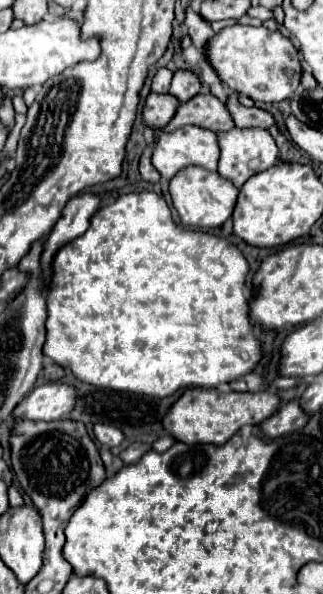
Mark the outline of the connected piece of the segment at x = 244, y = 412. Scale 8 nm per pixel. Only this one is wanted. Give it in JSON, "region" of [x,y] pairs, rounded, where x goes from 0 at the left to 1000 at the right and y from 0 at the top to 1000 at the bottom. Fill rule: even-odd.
{"region":[[[579,653],[573,663],[529,684],[517,704],[505,704],[505,721],[554,744],[573,747],[690,747],[759,714],[796,714],[839,700],[864,680],[851,663],[777,663],[777,660],[709,660],[690,663],[666,653]]]}

